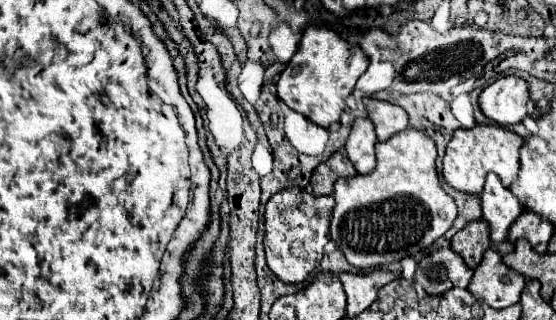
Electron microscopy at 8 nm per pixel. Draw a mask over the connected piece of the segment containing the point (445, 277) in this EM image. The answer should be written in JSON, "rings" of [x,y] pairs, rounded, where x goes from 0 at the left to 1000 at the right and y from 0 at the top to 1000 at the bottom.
{"rings":[[[791,775],[781,794],[759,806],[748,838],[745,875],[763,894],[770,919],[799,919],[809,900],[838,900],[849,869],[849,844],[835,825],[831,800],[813,775]]]}

